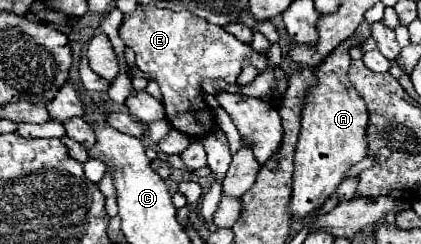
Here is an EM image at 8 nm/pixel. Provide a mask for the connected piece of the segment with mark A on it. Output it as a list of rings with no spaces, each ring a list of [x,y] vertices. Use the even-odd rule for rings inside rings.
[[[362,22],[354,36],[332,50],[332,54],[328,54],[316,68],[318,86],[314,86],[306,98],[302,110],[302,128],[294,152],[292,198],[288,206],[292,218],[304,218],[322,206],[324,200],[336,192],[348,170],[366,156],[368,112],[364,100],[356,90],[352,90],[352,84],[346,76],[350,66],[348,50],[356,44],[362,44],[366,38],[370,38],[370,26]]]

